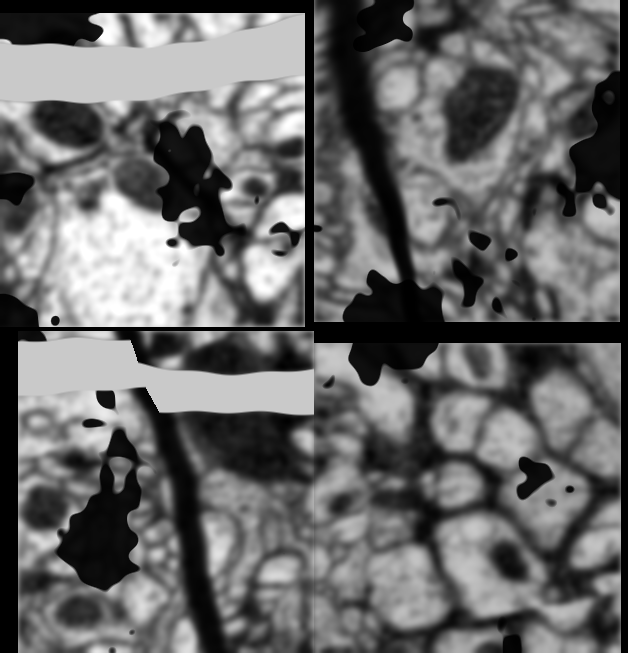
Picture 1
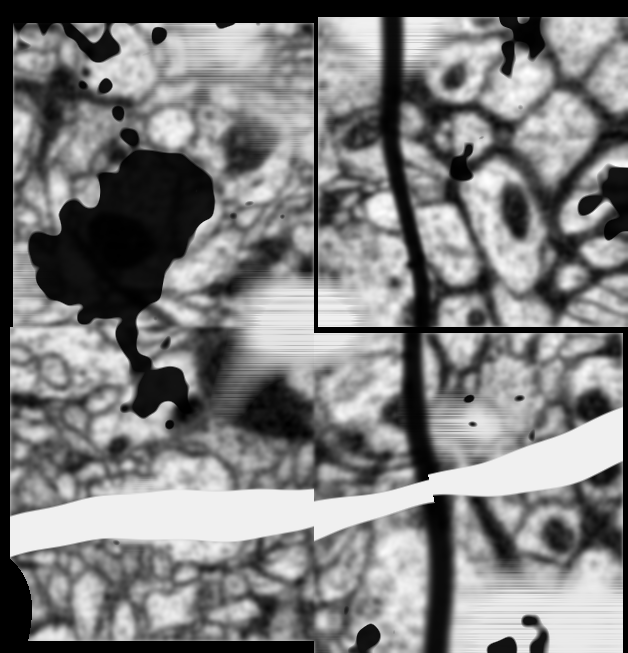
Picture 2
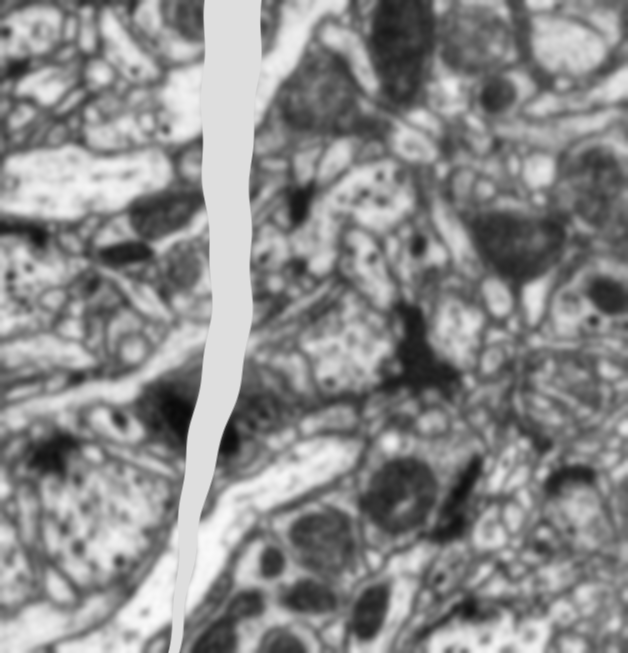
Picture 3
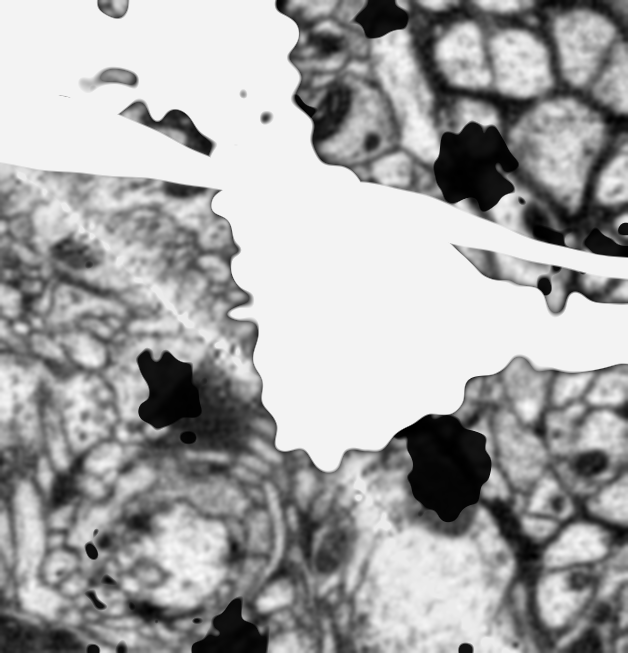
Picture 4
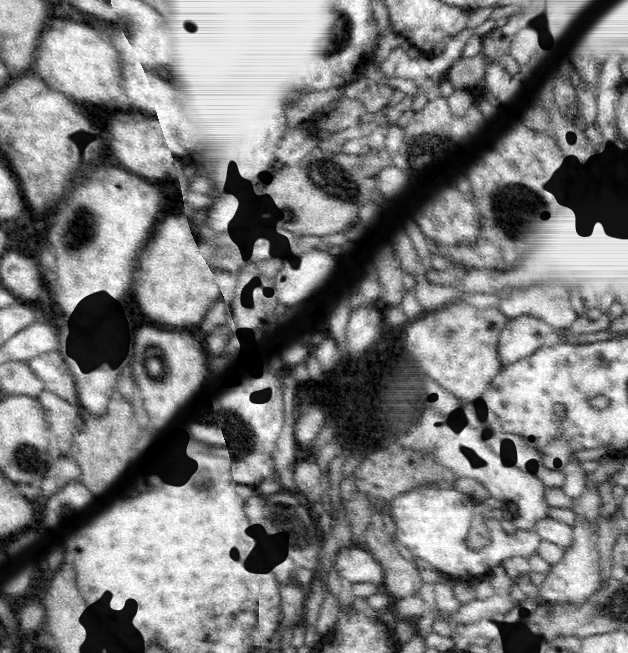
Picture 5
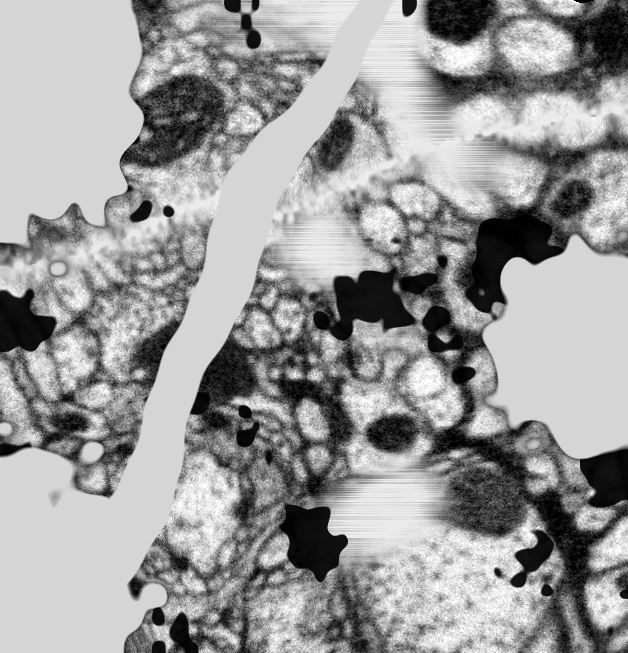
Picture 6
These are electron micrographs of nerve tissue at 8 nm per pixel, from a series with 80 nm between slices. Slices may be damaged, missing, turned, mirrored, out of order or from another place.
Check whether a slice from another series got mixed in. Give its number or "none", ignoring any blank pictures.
3

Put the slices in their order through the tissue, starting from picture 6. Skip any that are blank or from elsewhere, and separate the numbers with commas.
6, 4, 5, 1, 2

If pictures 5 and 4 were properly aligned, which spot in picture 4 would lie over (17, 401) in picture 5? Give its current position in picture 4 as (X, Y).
(605, 417)

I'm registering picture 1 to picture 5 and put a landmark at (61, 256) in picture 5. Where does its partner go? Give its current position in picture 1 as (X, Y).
(535, 593)

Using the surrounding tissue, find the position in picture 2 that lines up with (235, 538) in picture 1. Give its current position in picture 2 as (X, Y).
(225, 482)

